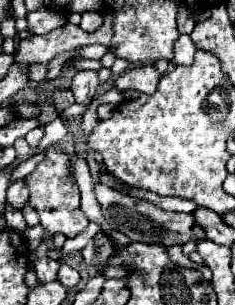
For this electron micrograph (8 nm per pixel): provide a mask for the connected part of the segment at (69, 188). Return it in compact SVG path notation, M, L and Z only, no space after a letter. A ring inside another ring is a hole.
M47 150L47 158L27 176L27 186L31 192L29 204L39 212L41 226L49 234L63 232L67 238L73 238L87 228L89 220L79 210L79 188L71 180L69 166L69 158L63 150Z

